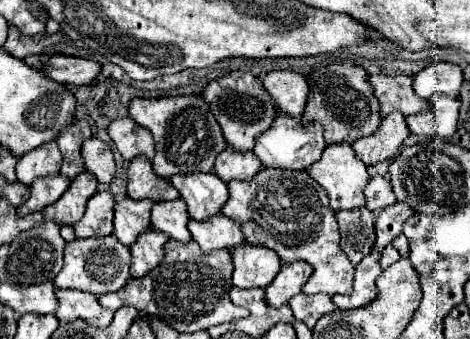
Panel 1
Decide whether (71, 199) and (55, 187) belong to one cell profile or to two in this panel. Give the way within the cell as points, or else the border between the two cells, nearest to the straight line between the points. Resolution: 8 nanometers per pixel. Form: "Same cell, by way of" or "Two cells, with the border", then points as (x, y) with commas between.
Two cells, with the border (41, 211), (46, 206), (59, 200), (60, 196), (70, 187), (71, 181)

